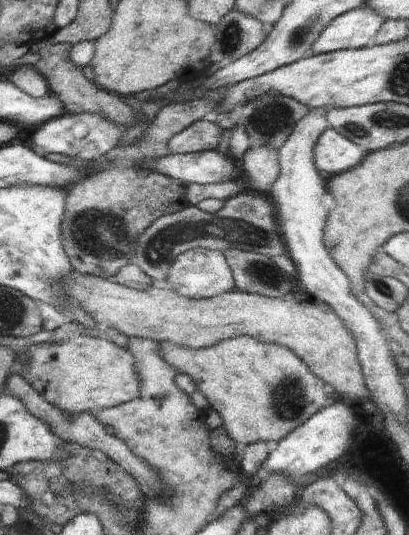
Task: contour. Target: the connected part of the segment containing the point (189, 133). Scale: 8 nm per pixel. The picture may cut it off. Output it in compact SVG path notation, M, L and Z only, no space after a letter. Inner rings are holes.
M212 117L198 120L170 138L169 150L172 154L216 150L222 130Z

